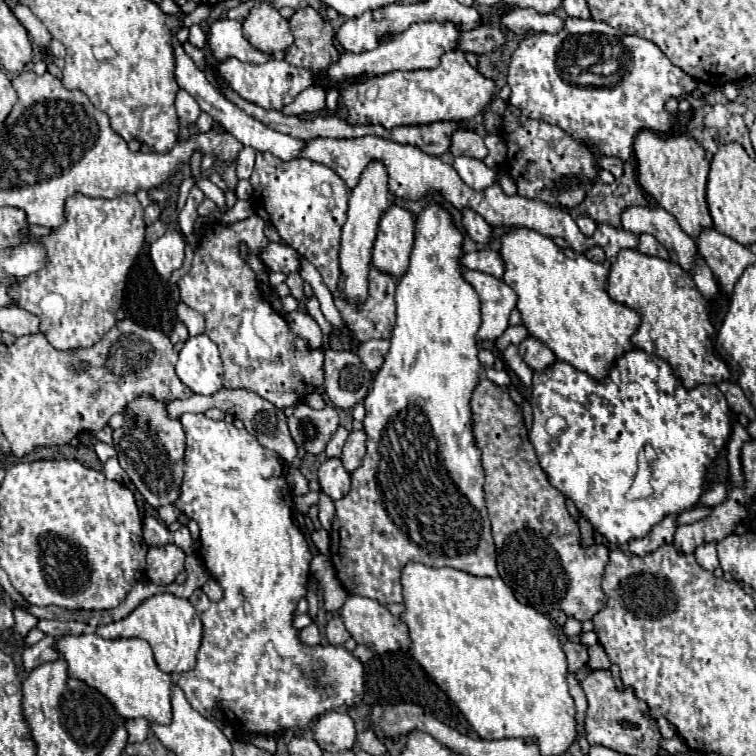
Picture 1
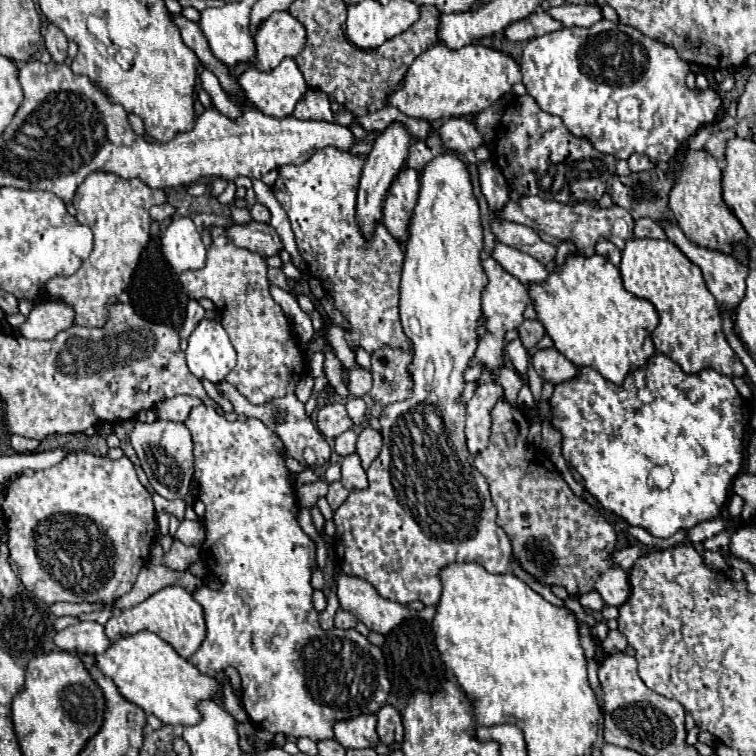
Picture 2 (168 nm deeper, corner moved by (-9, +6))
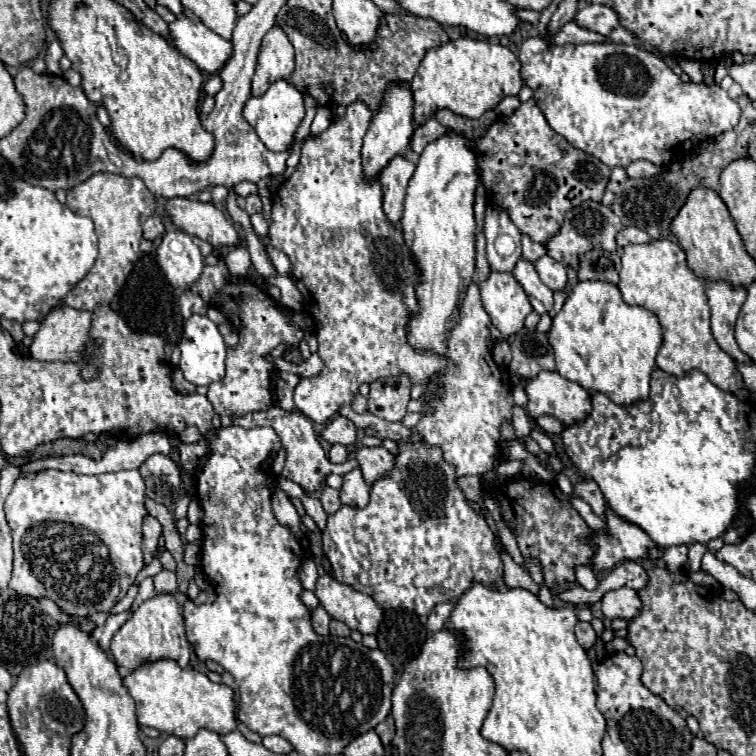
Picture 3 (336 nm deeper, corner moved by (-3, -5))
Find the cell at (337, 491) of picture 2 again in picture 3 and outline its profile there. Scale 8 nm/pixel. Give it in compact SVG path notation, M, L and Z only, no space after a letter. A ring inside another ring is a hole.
M324 487L324 491L320 493L320 501L322 501L322 507L328 515L336 513L342 507L342 503L338 499L338 489L332 489L332 487Z

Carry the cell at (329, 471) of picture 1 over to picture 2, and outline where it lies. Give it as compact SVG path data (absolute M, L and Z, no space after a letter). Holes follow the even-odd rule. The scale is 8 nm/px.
M350 454L350 456L344 456L340 460L340 482L346 490L354 490L354 488L366 488L368 486L368 480L366 480L366 472L364 468L360 466L360 458L358 454Z

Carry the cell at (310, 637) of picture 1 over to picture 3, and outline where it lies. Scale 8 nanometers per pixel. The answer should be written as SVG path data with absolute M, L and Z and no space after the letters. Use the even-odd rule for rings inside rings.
M318 605L312 611L312 627L318 635L328 635L328 625L330 625L330 615L322 609L322 605Z

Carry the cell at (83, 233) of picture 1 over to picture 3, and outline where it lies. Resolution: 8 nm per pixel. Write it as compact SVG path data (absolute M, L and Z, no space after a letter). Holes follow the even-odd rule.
M96 173L68 191L66 205L74 213L86 215L94 221L100 255L90 273L62 299L62 303L74 309L94 311L94 307L98 307L100 303L110 303L110 299L122 289L134 263L140 259L142 223L154 213L156 199L138 177L128 179L114 173Z

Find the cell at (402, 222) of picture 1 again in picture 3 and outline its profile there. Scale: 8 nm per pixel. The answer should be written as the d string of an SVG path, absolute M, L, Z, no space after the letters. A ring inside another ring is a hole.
M394 157L388 161L384 171L380 171L380 183L384 187L384 213L392 223L398 223L402 217L406 185L414 173L416 165L408 157Z

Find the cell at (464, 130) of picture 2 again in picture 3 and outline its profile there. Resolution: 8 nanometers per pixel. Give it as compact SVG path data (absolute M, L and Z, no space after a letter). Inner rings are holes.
M434 117L426 119L422 125L416 125L416 129L414 129L414 133L412 133L412 139L410 139L410 151L416 153L416 155L420 155L422 149L424 149L430 141L442 137L444 133L446 133L446 127L442 127Z

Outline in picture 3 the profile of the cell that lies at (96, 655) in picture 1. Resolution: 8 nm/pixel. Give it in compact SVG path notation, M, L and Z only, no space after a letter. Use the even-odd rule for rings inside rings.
M176 661L144 663L124 677L124 685L136 703L140 723L156 727L160 733L192 739L200 727L216 731L218 735L226 735L236 729L234 691L224 683L212 683L200 671L188 667L180 669Z

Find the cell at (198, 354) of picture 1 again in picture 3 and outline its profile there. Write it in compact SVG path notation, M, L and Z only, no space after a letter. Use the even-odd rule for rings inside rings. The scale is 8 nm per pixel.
M190 315L186 319L184 335L182 335L178 347L182 351L182 359L180 359L178 367L182 369L186 381L190 381L194 385L210 385L224 377L226 345L224 345L224 339L222 339L216 323L212 323L208 319L208 315Z

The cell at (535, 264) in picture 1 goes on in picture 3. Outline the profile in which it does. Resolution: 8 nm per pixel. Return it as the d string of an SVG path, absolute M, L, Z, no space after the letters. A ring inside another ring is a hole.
M580 281L576 283L562 307L562 311L554 317L550 329L550 343L556 355L556 371L582 385L588 391L598 391L608 395L618 405L632 405L636 401L648 399L650 393L650 375L656 367L656 353L662 345L662 329L656 315L644 307L632 307L624 303L616 285L606 281Z

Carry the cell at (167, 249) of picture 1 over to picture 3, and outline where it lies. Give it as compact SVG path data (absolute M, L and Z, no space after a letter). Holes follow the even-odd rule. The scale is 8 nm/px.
M180 229L168 231L164 235L156 251L156 261L170 285L180 289L186 289L196 283L204 269L200 249L194 245L192 237Z

